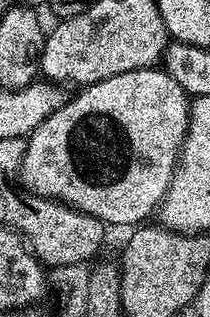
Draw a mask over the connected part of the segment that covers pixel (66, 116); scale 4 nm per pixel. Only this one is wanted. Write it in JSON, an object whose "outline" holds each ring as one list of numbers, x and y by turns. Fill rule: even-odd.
{"outline":[[160,67,140,68,127,74,115,74,115,78,100,80,94,84,82,87,77,97,66,99,62,108,52,112,47,119,39,125,35,131,29,133,25,140,25,153,21,159,21,171,19,180,32,195,45,196,48,200,56,200,67,204,78,212,86,212,89,216,101,221,106,226,112,224,129,224,128,226,141,226,146,223,149,215,156,213,161,207,161,199,167,194,169,183,173,173,177,171,181,147,185,136,189,133,189,106,191,97,189,93,175,82,175,78,168,76]]}

